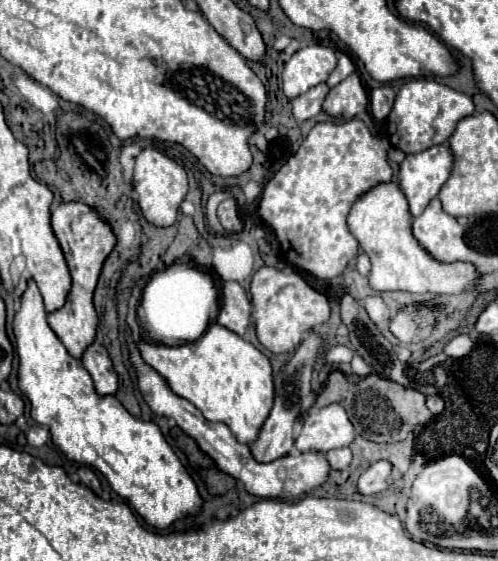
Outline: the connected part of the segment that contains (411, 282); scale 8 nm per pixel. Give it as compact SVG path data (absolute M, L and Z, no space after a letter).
M381 183L369 193L365 193L349 211L347 217L351 233L357 237L361 249L371 259L369 285L375 291L409 291L409 293L473 293L481 273L477 265L467 261L443 263L429 257L411 231L411 213L405 195L397 183Z

